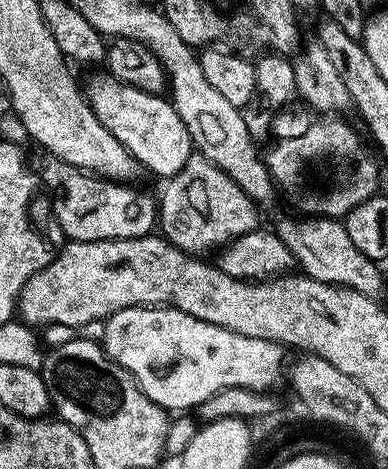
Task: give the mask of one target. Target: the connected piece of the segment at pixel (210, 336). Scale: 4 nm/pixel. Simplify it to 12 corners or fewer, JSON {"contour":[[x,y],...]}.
{"contour":[[165,306],[100,343],[170,414],[221,388],[265,393],[283,345]]}

